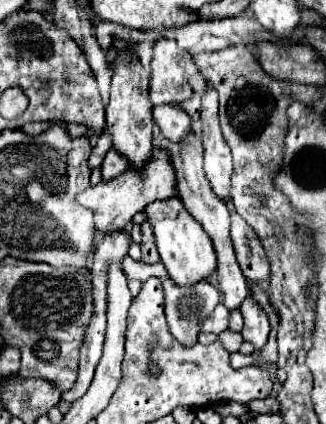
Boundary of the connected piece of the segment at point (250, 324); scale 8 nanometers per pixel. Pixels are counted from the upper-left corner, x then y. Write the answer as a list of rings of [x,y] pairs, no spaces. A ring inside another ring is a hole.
[[[248,296],[246,302],[238,306],[238,310],[244,318],[244,330],[242,330],[244,340],[252,342],[256,350],[262,350],[262,346],[268,340],[268,332],[270,332],[268,314],[262,310],[262,306],[252,296]]]

